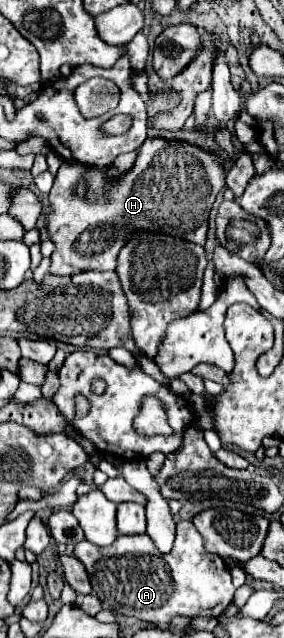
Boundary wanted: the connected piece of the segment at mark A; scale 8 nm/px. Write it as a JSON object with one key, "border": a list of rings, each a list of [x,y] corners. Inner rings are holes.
{"border":[[[190,520],[178,522],[174,548],[168,554],[162,554],[148,534],[134,534],[118,536],[116,542],[106,548],[82,540],[74,548],[74,556],[86,566],[92,590],[102,600],[104,608],[144,622],[170,622],[176,614],[188,618],[218,618],[234,596],[234,584],[226,562],[204,550],[202,536],[194,530]]]}

